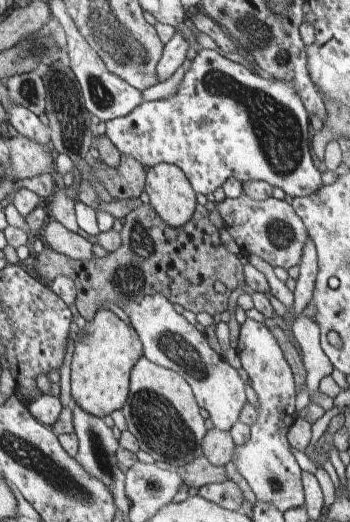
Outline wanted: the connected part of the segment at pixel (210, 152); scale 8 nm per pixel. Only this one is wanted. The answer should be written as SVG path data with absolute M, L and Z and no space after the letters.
M200 49L197 51L190 69L185 72L182 81L177 87L177 92L172 97L140 103L127 115L108 120L105 123L105 134L110 139L110 142L119 150L120 154L132 156L138 162L143 163L146 169L152 168L160 163L170 163L171 165L179 166L184 171L184 174L187 174L196 194L210 194L216 188L222 187L230 177L237 178L242 183L248 181L264 181L273 187L282 188L285 194L293 198L308 196L309 194L315 193L322 186L322 180L320 179L321 173L314 167L312 156L310 155L312 137L310 133L310 116L303 99L296 92L294 83L292 81L275 79L274 77L260 78L257 73L250 72L241 63L229 60L214 49Z

